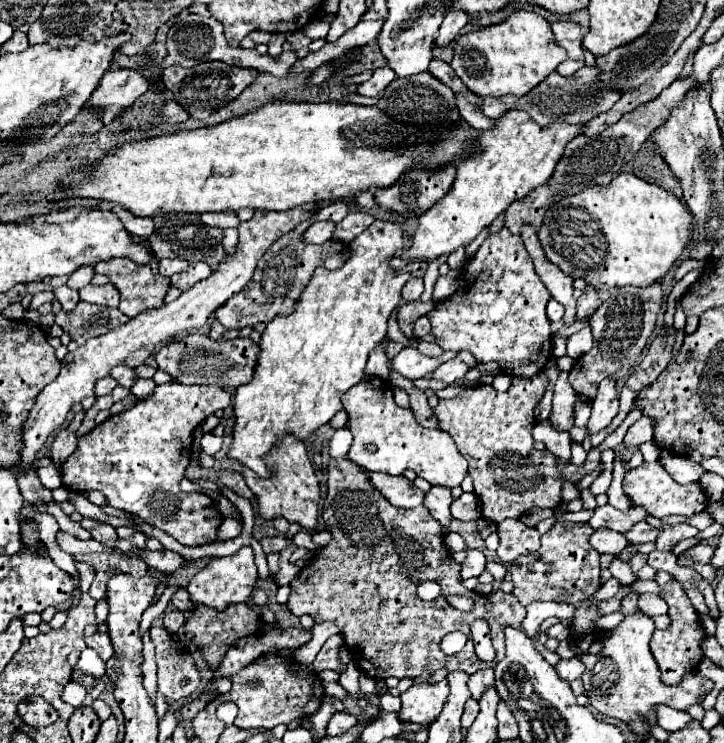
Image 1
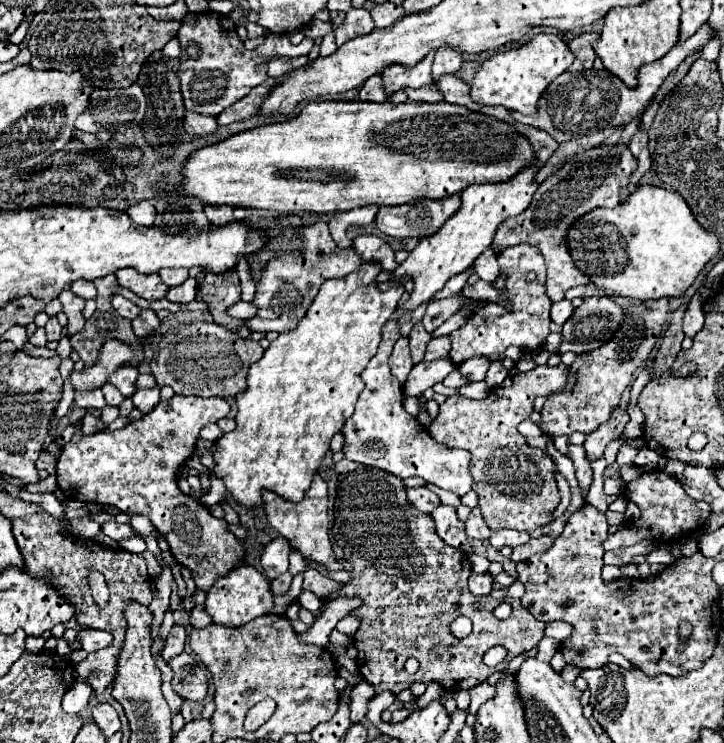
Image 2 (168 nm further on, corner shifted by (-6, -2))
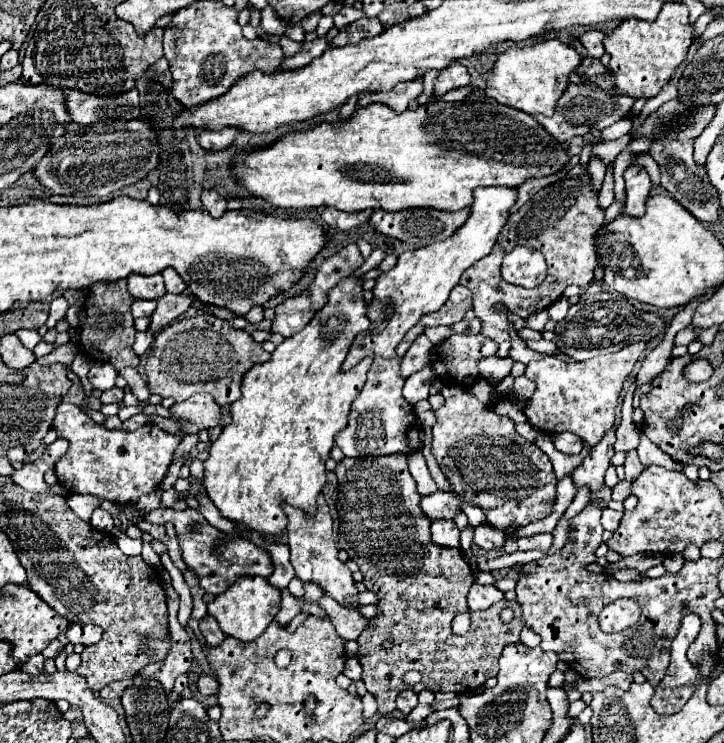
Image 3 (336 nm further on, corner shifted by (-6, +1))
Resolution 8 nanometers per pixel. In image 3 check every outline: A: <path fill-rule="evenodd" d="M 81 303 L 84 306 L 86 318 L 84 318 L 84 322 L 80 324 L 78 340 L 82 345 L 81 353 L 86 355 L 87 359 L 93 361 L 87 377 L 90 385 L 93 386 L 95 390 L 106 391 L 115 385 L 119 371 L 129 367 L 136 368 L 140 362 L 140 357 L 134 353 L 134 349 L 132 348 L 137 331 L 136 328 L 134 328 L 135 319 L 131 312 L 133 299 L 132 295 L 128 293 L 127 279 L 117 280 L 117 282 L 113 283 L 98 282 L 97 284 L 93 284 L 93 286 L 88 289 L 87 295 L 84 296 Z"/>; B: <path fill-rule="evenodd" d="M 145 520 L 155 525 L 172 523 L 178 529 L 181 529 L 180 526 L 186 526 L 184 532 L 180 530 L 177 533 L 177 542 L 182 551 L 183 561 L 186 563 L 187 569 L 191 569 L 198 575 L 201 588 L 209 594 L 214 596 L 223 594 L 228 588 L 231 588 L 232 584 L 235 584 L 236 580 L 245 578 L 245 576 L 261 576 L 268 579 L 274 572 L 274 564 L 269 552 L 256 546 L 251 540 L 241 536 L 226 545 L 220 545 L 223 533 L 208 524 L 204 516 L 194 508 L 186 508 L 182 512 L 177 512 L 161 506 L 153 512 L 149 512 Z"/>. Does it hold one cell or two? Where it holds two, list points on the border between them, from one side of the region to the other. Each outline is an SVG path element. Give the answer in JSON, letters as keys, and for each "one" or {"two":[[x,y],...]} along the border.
{"A":{"two":[[93,361],[110,363],[118,371]]},"B":"one"}

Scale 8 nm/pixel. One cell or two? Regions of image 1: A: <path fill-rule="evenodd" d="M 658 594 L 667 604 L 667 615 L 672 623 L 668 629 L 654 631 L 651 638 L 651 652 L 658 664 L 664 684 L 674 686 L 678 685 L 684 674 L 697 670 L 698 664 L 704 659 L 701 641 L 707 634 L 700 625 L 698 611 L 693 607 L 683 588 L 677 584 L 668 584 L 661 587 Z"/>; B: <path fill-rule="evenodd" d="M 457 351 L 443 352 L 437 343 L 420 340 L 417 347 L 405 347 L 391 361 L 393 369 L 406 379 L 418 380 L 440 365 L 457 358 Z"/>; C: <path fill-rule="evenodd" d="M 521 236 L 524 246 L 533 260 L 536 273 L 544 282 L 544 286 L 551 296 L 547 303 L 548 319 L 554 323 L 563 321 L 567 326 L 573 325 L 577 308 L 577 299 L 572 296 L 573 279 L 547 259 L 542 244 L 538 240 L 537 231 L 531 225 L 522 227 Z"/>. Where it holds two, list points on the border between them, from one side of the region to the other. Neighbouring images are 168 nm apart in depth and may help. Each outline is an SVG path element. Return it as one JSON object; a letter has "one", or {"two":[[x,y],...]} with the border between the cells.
{"A":"one","B":{"two":[[415,348],[428,356],[435,357],[442,353]]},"C":{"two":[[551,298],[555,298],[564,308],[563,320]]}}

